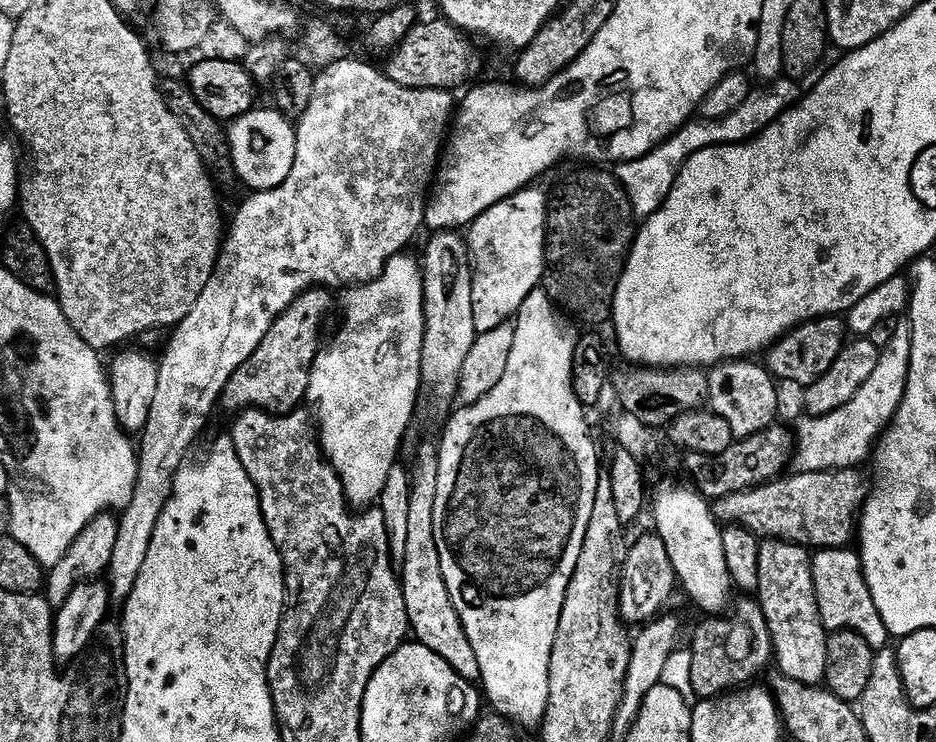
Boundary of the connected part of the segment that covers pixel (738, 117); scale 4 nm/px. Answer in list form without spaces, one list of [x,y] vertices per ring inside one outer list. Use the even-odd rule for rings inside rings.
[[[776,64],[776,72],[768,72],[768,76],[764,76],[764,72],[754,72],[754,74],[758,85],[751,89],[749,98],[734,113],[718,120],[701,117],[700,124],[685,125],[675,136],[665,140],[663,144],[652,149],[643,158],[624,161],[615,167],[614,175],[627,194],[633,215],[637,219],[648,219],[661,208],[670,190],[673,189],[678,174],[694,154],[722,144],[745,143],[764,132],[788,108],[797,103],[795,81],[784,75],[784,64]]]

